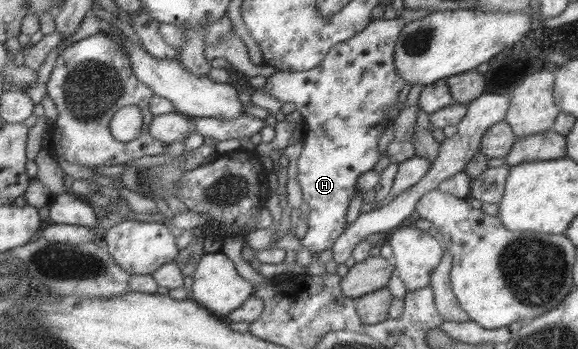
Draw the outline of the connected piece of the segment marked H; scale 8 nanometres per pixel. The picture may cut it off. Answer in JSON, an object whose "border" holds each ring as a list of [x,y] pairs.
{"border":[[[394,17],[392,19],[374,19],[365,29],[354,37],[338,42],[330,47],[317,67],[310,70],[289,71],[271,70],[266,75],[266,82],[259,91],[276,98],[280,103],[292,102],[296,112],[306,124],[306,133],[302,138],[303,145],[297,159],[296,181],[300,185],[302,200],[310,209],[307,231],[299,241],[300,246],[310,252],[330,249],[335,238],[347,225],[344,221],[348,202],[355,194],[354,184],[358,175],[372,169],[384,152],[378,151],[376,142],[380,132],[389,124],[384,109],[402,102],[411,85],[404,82],[395,72],[393,65],[395,43],[404,28],[406,21]]]}

